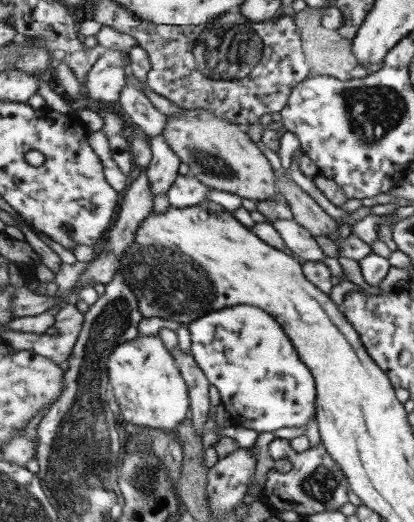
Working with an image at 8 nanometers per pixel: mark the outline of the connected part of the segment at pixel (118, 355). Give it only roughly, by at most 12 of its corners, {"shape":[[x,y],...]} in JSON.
{"shape":[[158,336],[108,358],[122,418],[174,430],[189,386]]}

